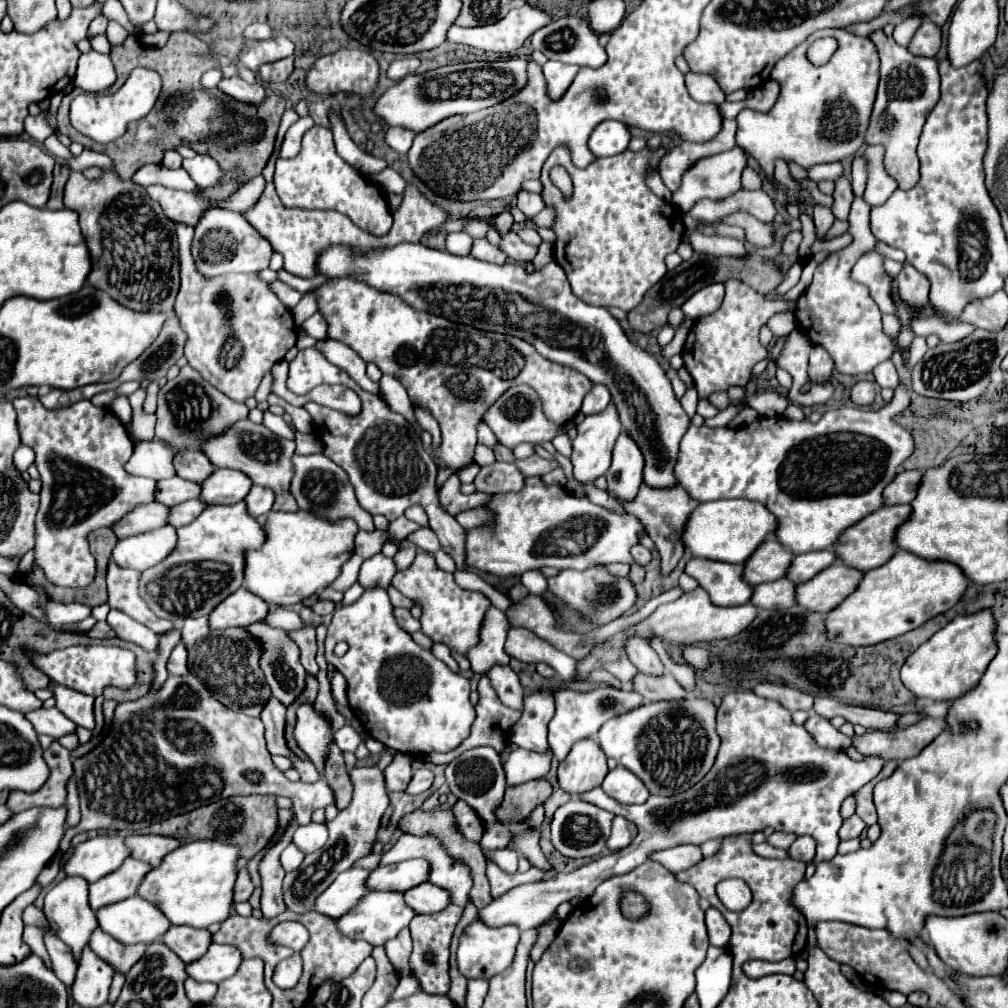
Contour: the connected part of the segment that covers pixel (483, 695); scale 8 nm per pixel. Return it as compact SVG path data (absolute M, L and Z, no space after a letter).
M481 676L479 680L479 702L475 704L475 720L471 726L471 734L451 752L447 754L429 754L427 760L433 764L449 764L451 760L455 760L461 752L469 750L469 748L477 748L477 746L493 746L495 750L503 750L505 746L505 736L509 734L509 728L515 724L515 720L519 718L521 712L517 710L509 710L505 708L495 690L489 686L487 676Z

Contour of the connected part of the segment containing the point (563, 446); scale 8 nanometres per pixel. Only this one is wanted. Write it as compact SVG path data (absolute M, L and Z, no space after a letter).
M566 433L558 434L553 440L556 451L566 457L570 457L572 454L572 441Z

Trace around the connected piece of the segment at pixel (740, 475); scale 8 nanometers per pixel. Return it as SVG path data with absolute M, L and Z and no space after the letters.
M891 404L877 412L841 406L825 412L817 424L811 424L807 418L793 422L783 416L761 416L735 430L689 426L681 440L675 478L677 484L683 486L697 502L731 498L761 502L777 518L777 530L773 532L775 538L787 550L793 550L793 554L825 550L831 548L841 530L853 526L865 518L865 514L871 514L883 506L883 488L895 478L901 462L913 452L911 434L893 422L893 414L895 410Z

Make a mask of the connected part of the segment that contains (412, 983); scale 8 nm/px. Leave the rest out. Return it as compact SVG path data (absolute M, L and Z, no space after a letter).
M401 978L401 982L399 982L399 986L395 988L395 992L391 994L391 1000L397 1000L397 998L407 998L409 994L415 994L417 990L417 980L415 978Z

